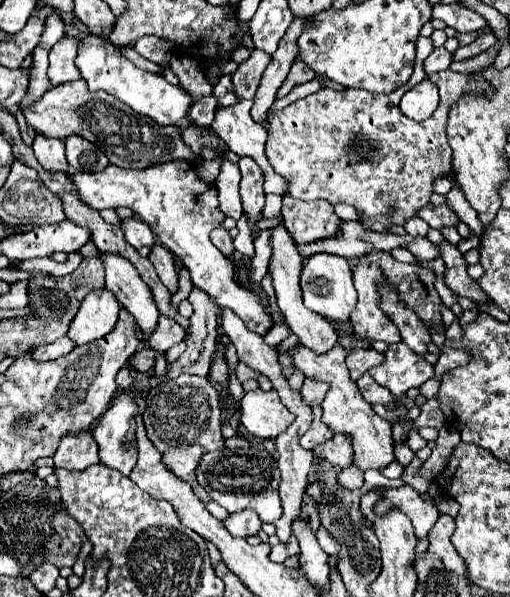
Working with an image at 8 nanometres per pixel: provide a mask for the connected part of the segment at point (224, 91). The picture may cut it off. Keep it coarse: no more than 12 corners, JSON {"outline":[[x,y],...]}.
{"outline":[[230,75],[220,77],[214,97],[222,107],[238,103]]}

